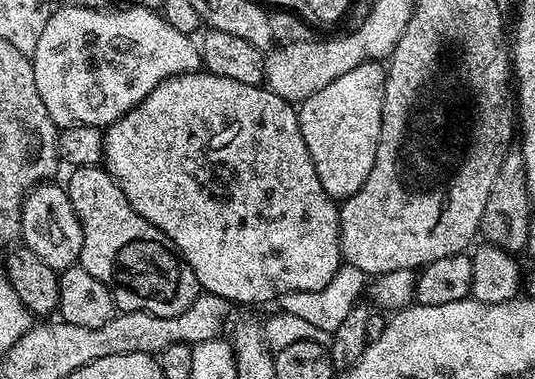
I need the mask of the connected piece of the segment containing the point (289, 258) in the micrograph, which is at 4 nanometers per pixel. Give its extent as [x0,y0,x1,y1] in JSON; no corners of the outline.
[103,71,343,305]

